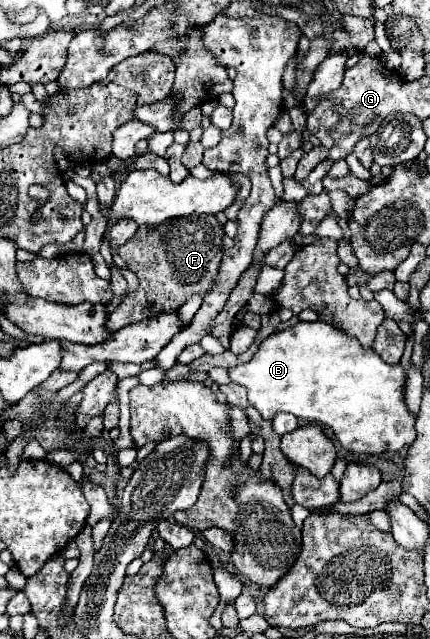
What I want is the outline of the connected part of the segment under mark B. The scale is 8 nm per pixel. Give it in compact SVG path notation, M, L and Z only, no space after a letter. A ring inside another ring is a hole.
M324 321L296 323L294 327L270 335L260 343L254 357L230 369L230 379L248 389L250 405L254 405L264 419L272 421L278 411L292 413L310 423L330 427L346 451L354 453L386 453L398 451L414 441L414 415L404 403L406 373L400 365L384 363L374 349L364 349L358 339L340 333L334 325Z

